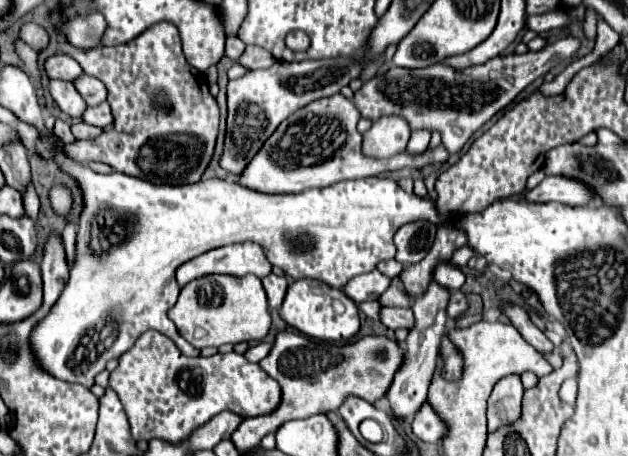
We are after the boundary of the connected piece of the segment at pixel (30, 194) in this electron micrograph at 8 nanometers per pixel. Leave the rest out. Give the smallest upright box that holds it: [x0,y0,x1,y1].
[22,184,40,222]

